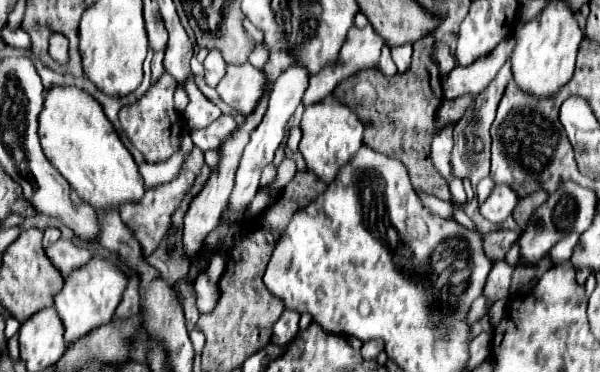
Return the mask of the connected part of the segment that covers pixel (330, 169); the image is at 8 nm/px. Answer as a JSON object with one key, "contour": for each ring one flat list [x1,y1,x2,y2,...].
{"contour":[[328,96,322,102,308,106,304,110,300,128,300,152,306,160,306,166,328,184,332,182,332,178,336,178,340,166,344,166,344,162,348,162,348,158,352,158,352,154,356,154,356,150,362,146,362,122,346,104,342,104,334,96]]}

